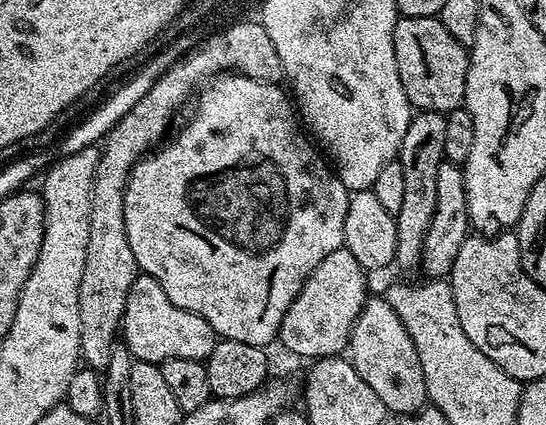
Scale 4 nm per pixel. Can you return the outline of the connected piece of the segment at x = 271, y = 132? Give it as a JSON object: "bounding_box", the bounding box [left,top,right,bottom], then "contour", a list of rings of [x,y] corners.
{"bounding_box":[124,73,350,348],"contour":[[[221,73],[215,76],[199,95],[195,100],[196,116],[177,133],[176,140],[173,143],[165,142],[159,150],[145,155],[132,168],[128,176],[128,188],[124,191],[126,241],[130,241],[130,250],[134,253],[137,268],[143,274],[154,277],[154,281],[162,285],[166,297],[170,297],[174,305],[198,313],[198,317],[206,320],[220,339],[246,341],[246,345],[267,348],[268,343],[277,342],[282,317],[286,315],[286,309],[290,307],[294,297],[298,297],[310,273],[314,273],[322,257],[330,257],[334,249],[344,245],[344,225],[350,193],[342,185],[335,170],[326,162],[317,144],[306,134],[289,92],[280,83],[267,83],[239,73]]]}

